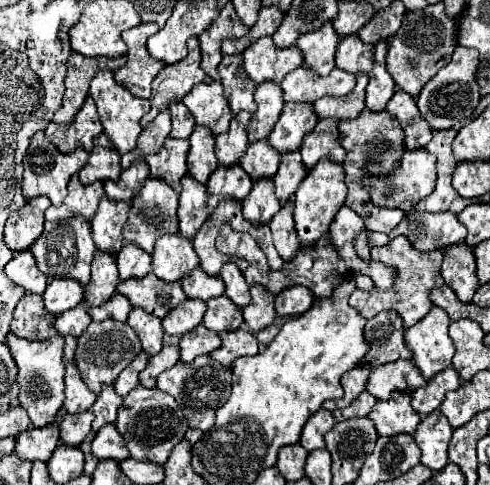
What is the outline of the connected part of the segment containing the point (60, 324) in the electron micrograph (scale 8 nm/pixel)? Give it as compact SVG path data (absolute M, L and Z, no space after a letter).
M84 303L76 305L74 309L68 309L66 313L60 313L54 321L54 327L60 335L74 335L78 337L90 323L90 315L88 315L88 307Z

